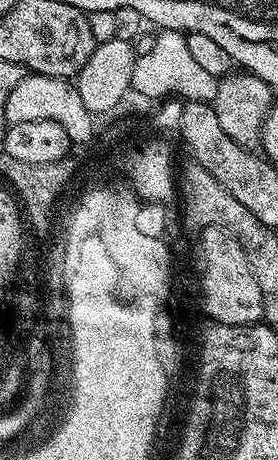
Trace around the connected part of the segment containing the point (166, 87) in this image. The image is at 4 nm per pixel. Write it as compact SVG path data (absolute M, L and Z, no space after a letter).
M162 29L159 34L151 48L144 55L142 53L136 57L130 89L141 96L157 98L156 100L178 94L188 101L212 103L216 98L218 79L194 61L186 37L176 30Z

